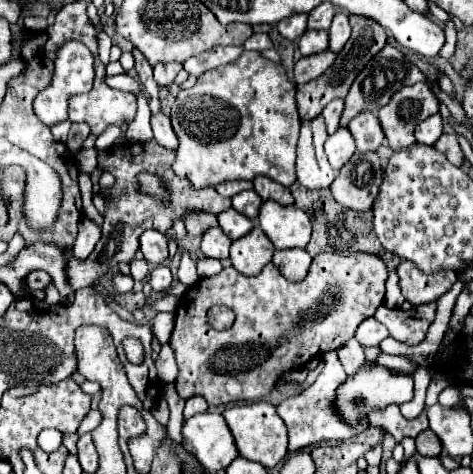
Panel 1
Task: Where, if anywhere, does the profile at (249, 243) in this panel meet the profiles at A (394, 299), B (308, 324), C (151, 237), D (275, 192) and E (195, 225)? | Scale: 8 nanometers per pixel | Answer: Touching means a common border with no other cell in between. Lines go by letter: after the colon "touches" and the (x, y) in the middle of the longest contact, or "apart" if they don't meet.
A: apart
B: touches (249, 275)
C: apart
D: apart
E: apart

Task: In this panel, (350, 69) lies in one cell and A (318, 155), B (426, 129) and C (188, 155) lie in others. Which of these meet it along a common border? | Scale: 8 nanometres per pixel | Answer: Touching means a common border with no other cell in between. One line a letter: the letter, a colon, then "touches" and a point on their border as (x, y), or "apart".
A: touches (311, 119)
B: apart
C: touches (297, 104)

